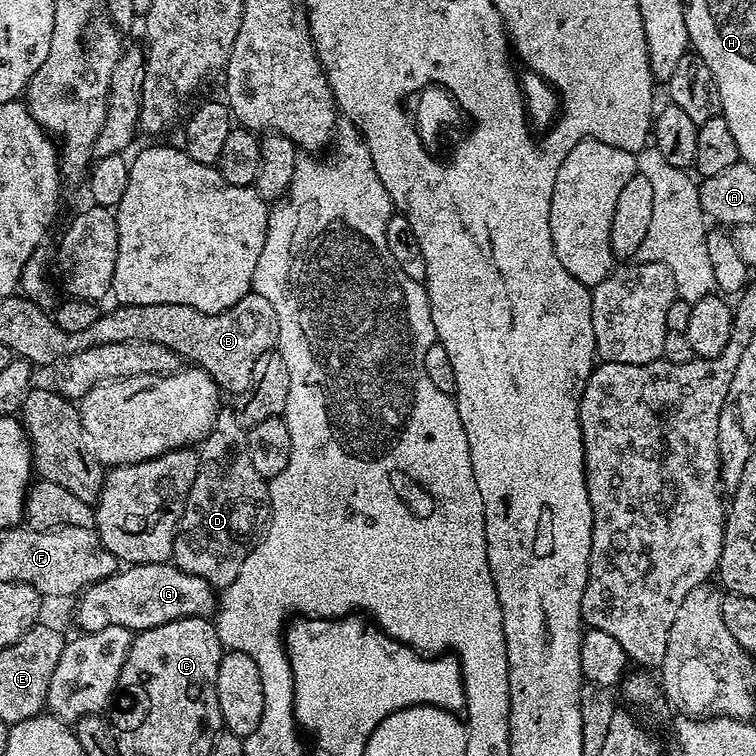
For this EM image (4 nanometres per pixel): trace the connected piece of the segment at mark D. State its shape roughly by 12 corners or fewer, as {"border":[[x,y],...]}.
{"border":[[217,411],[172,560],[223,590],[268,526],[248,429]]}

